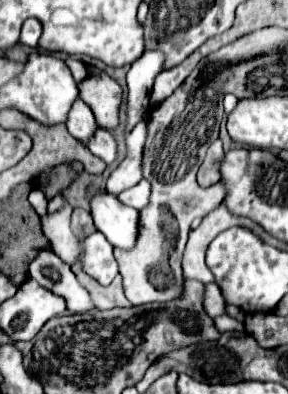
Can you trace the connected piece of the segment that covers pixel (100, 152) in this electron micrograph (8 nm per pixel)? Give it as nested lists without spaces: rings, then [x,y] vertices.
[[[98,128],[94,140],[90,142],[90,152],[98,158],[102,158],[106,164],[112,164],[116,162],[116,156],[118,156],[118,146],[116,146],[116,140],[112,136],[112,132],[106,132],[104,128]]]

